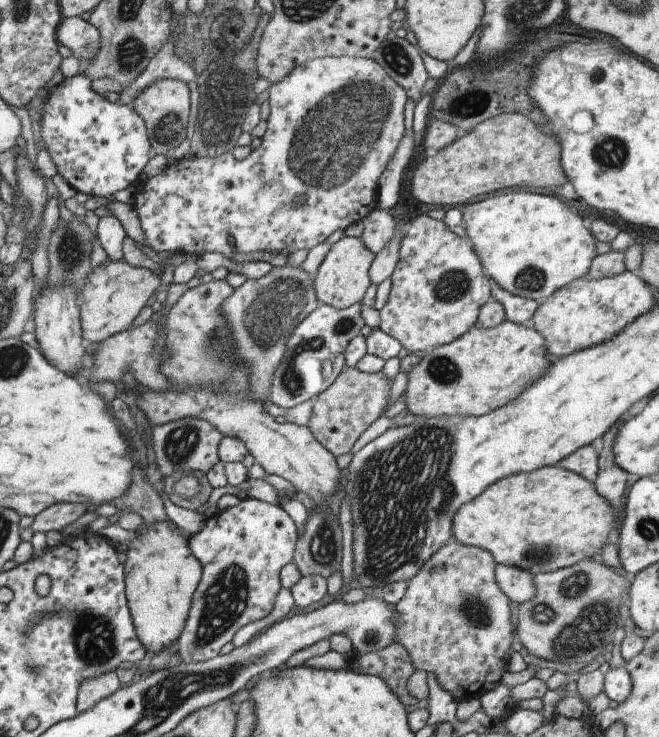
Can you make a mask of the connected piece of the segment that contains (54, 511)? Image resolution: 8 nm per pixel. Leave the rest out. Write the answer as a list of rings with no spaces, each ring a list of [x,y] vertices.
[[[55,504],[45,508],[35,515],[31,522],[33,533],[46,534],[46,532],[60,532],[65,526],[75,522],[89,510],[86,505],[79,504]]]

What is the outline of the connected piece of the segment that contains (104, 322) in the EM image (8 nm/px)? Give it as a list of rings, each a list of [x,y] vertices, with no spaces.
[[[107,258],[101,266],[92,268],[80,292],[80,336],[83,342],[99,344],[129,328],[159,284],[160,278],[148,269],[129,266],[123,259],[112,262]]]

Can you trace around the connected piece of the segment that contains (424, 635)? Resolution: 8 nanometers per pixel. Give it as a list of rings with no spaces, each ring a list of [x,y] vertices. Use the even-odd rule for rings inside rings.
[[[447,540],[407,582],[403,598],[394,606],[396,640],[403,646],[411,667],[433,674],[439,688],[451,695],[456,703],[479,699],[495,687],[506,672],[509,650],[513,642],[514,624],[507,596],[495,583],[496,563],[491,554],[478,547],[469,547]]]

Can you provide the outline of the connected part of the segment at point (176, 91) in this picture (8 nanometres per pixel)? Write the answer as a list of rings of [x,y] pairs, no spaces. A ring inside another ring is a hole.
[[[176,79],[155,80],[132,99],[130,106],[144,123],[153,155],[169,156],[171,151],[186,138],[189,92],[185,82]]]

